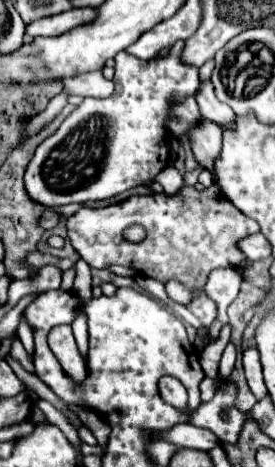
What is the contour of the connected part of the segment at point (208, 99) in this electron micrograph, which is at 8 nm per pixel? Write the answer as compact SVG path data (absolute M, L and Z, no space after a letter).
M206 81L200 91L196 93L196 101L198 101L198 107L202 111L202 115L208 119L208 121L214 121L216 125L234 125L236 121L236 115L232 113L232 109L218 101L216 95L214 95L214 87L210 81Z

